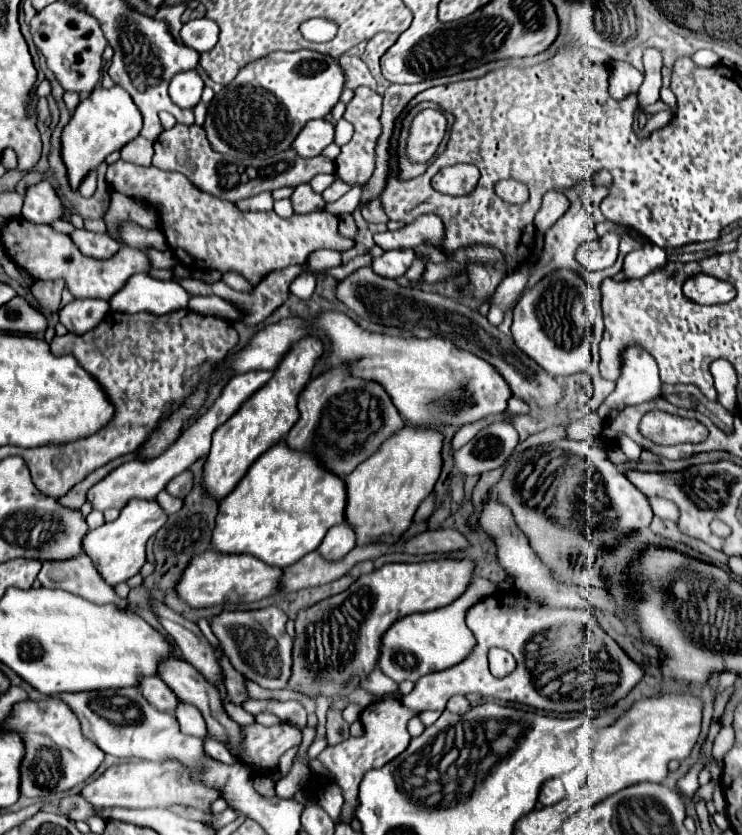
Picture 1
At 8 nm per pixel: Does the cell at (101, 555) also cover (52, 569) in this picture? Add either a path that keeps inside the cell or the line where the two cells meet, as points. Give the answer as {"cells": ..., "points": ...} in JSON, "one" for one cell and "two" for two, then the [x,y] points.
{"cells":"two","points":[[82,553],[85,553],[94,562],[96,569],[99,571],[100,577],[108,585],[114,587]]}

